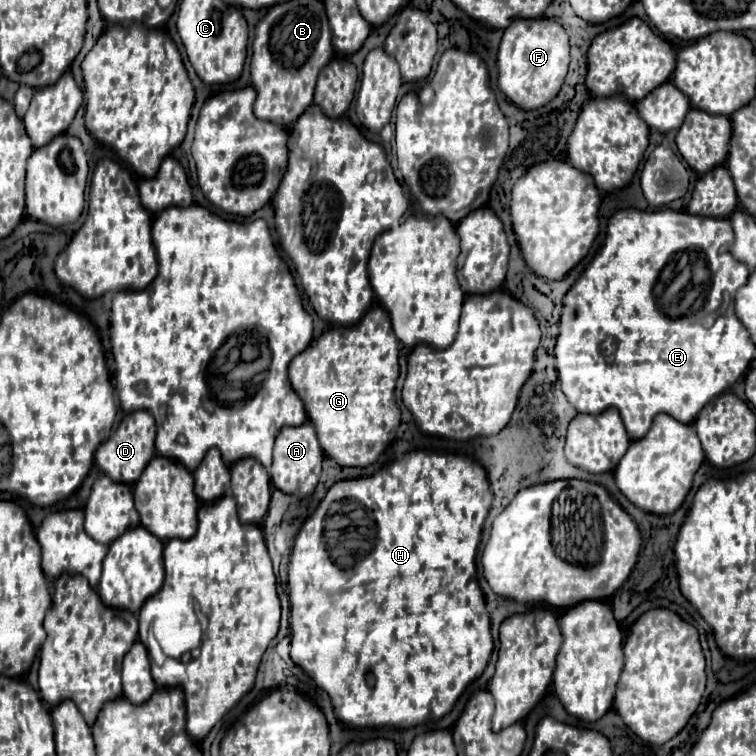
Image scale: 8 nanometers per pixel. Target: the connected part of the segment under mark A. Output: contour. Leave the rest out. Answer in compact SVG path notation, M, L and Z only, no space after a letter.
M310 421L298 427L282 427L274 441L274 461L270 465L270 477L274 487L284 493L310 495L316 489L316 483L320 479L322 459L324 459L324 453L316 439L316 429Z

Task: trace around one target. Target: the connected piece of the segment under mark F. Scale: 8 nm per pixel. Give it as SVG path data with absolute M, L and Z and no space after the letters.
M548 17L516 19L504 29L498 49L498 87L520 109L536 109L560 91L570 63L570 45L564 27Z

